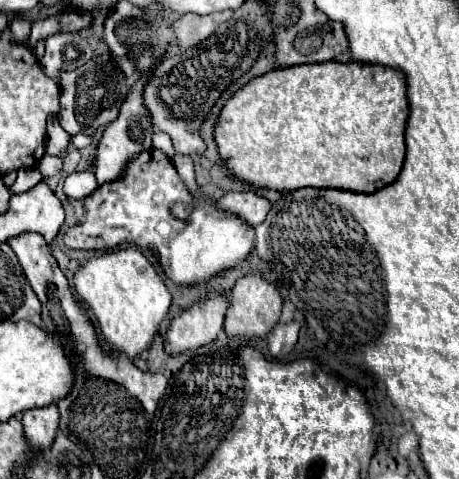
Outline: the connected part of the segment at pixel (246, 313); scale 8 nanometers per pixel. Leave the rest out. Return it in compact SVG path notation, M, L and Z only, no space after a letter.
M246 274L242 276L236 286L232 288L232 294L230 294L230 306L228 306L228 312L226 312L226 320L224 320L224 332L228 334L228 338L236 338L236 336L244 336L244 338L254 338L254 340L262 340L270 334L270 330L278 324L278 318L280 318L280 312L282 312L282 298L278 294L278 290L262 280L258 274Z

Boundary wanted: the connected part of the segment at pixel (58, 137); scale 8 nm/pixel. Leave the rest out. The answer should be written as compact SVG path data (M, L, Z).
M56 116L48 118L48 142L46 142L46 152L52 156L62 156L66 146L70 142L70 136L60 128Z

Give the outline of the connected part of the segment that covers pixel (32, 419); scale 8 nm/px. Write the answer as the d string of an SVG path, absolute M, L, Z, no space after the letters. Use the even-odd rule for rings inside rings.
M56 404L44 408L24 410L22 416L24 434L34 448L48 448L54 442L58 430L58 408Z

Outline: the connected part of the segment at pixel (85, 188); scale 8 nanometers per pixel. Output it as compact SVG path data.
M92 170L72 172L64 182L64 194L66 194L66 198L72 198L72 200L82 200L82 198L90 196L96 188L98 188L98 182L96 182L96 176L92 174Z

